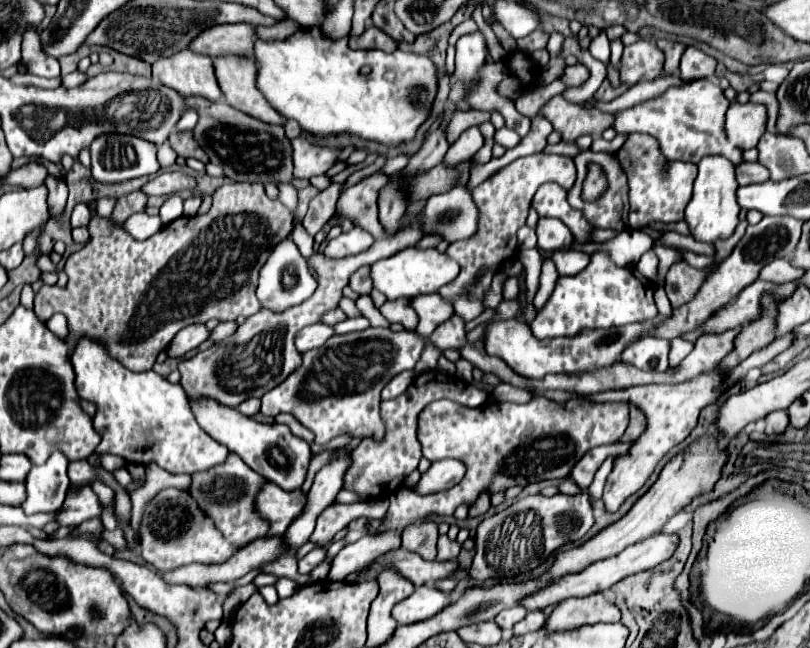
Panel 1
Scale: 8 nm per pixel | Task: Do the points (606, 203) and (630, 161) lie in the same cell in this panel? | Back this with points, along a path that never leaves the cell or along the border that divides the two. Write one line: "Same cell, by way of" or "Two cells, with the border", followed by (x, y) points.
Two cells, with the border (616, 154), (622, 171), (627, 174), (629, 183), (628, 198), (631, 209), (628, 219), (630, 229)

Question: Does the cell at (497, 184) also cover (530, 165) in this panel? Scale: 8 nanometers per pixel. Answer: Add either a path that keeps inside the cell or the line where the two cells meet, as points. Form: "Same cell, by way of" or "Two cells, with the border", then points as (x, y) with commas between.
Same cell, by way of (513, 171)

